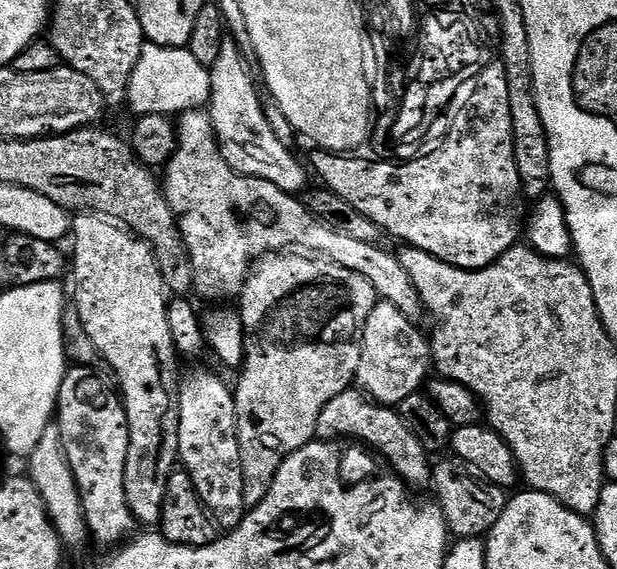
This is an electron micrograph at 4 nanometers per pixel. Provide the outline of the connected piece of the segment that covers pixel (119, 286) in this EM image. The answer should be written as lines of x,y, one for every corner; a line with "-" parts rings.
82,212
74,215
71,220
71,241
73,240
73,256
71,252
71,260
77,263
77,298
75,298
75,305
79,308
79,314
82,315
83,326
86,327
87,334
90,335
91,340
95,344
98,350
100,359
106,364
109,363
114,368
112,371
115,373
115,379
119,385
119,391
125,402
125,413
129,419
129,453
127,454
127,474
125,475
125,489
127,490
127,500
133,511
134,521
145,523
145,526
157,526
160,525
161,516
165,513
165,500
169,497
169,479
172,478
175,469
179,464
179,422
181,421
181,389
179,387
179,379
177,380
177,359
179,359
179,353
177,350
177,343
173,340
173,331
171,330
171,322
169,321
169,306
171,303
171,293
169,287
165,285
165,279
161,273
161,267
157,261
157,255
153,253
153,248
142,236
136,236
135,233
129,227
114,216
108,216
102,212

